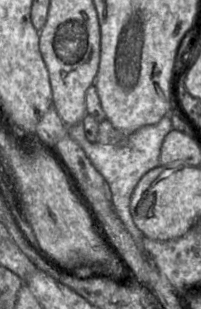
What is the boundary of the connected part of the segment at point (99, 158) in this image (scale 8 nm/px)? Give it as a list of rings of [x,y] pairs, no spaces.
[[[170,114],[165,115],[158,123],[139,128],[130,134],[126,140],[114,146],[101,145],[90,142],[84,132],[82,121],[68,126],[68,135],[83,149],[93,166],[107,182],[112,194],[112,207],[125,228],[132,235],[136,245],[142,250],[142,241],[145,237],[135,225],[130,213],[130,200],[139,180],[150,170],[159,166],[159,155],[165,136],[173,130]]]

